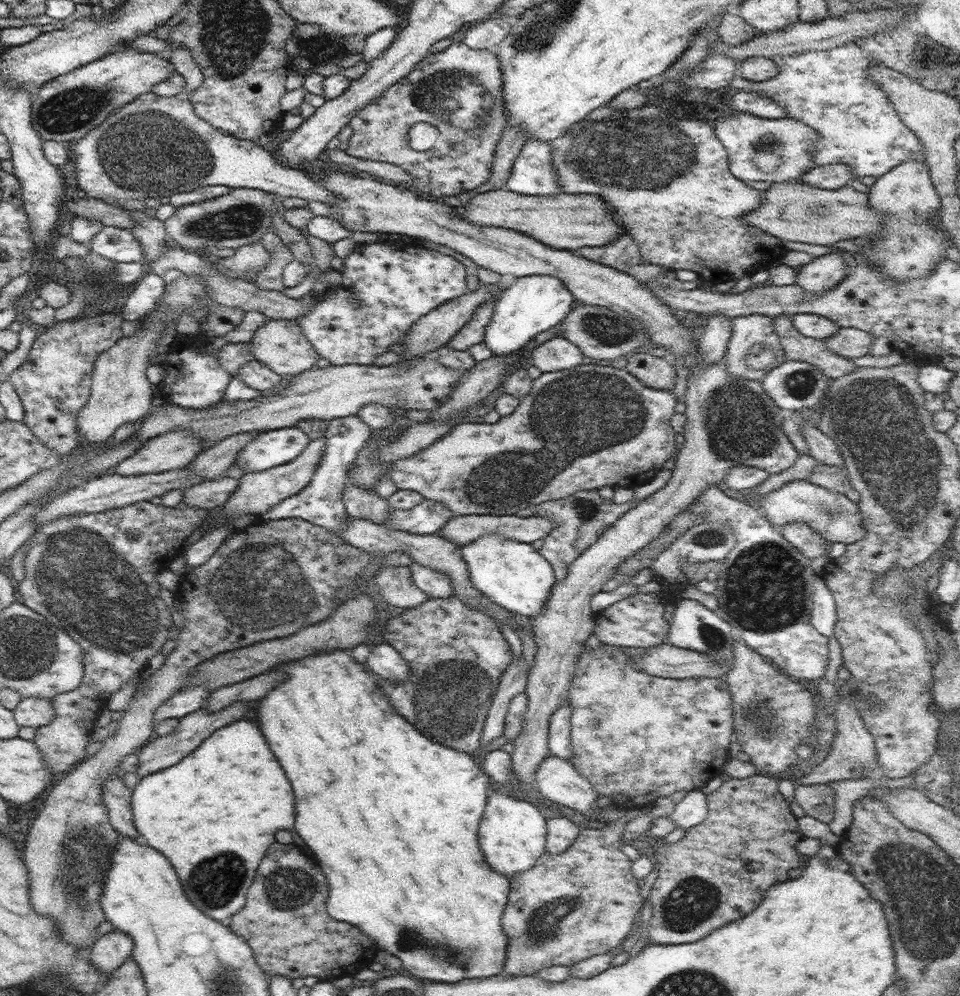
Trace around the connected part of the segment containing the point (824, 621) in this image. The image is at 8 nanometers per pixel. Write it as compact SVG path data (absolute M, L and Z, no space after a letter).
M818 574L813 582L813 608L811 624L822 636L833 636L837 624L837 607L832 592L827 588L825 581Z

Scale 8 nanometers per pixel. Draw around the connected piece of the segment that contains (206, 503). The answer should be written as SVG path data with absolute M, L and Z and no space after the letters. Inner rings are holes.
M219 476L212 480L203 480L196 485L190 485L183 494L183 501L188 506L213 509L222 506L228 497L238 489L239 479Z

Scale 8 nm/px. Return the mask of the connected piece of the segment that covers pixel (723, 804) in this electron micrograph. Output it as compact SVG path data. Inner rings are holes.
M756 774L748 778L731 778L728 781L724 781L718 787L718 790L706 794L709 810L706 819L702 823L686 829L686 834L682 837L682 840L672 844L667 842L655 850L658 877L649 895L649 903L652 906L652 917L648 927L648 938L652 942L661 945L675 945L696 942L701 938L706 938L712 930L722 928L722 926L726 926L726 924L730 924L730 922L734 922L734 920L738 920L738 918L742 918L742 916L746 916L746 914L752 912L760 904L760 901L764 898L764 894L766 894L770 886L782 884L782 882L787 882L790 879L788 870L802 868L804 866L805 857L796 849L796 844L804 836L800 830L796 816L790 810L790 803L786 802L778 790L778 781L778 779L772 777L772 774Z

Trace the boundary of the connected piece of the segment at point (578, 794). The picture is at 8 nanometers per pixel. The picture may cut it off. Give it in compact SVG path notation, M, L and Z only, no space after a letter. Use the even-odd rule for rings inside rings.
M549 754L536 770L536 782L536 790L552 802L558 802L592 818L600 810L596 805L599 797L596 789L571 761Z

